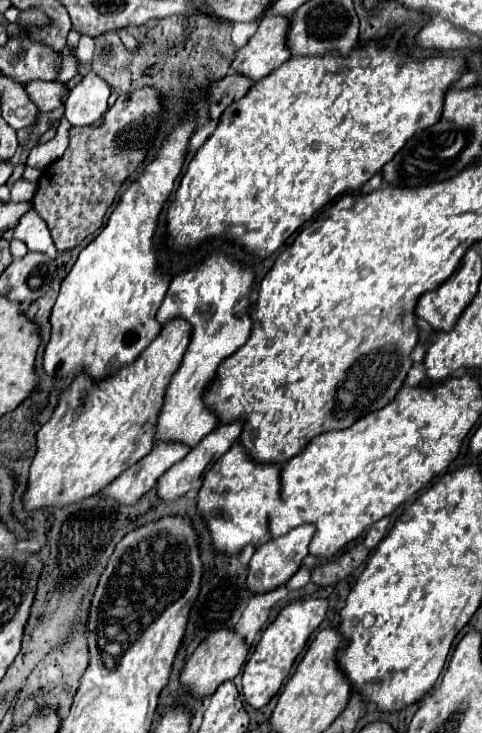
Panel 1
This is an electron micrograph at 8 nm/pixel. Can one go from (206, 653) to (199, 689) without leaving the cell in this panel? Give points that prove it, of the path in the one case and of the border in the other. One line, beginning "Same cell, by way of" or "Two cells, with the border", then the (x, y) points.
Same cell, by way of (208, 671)

